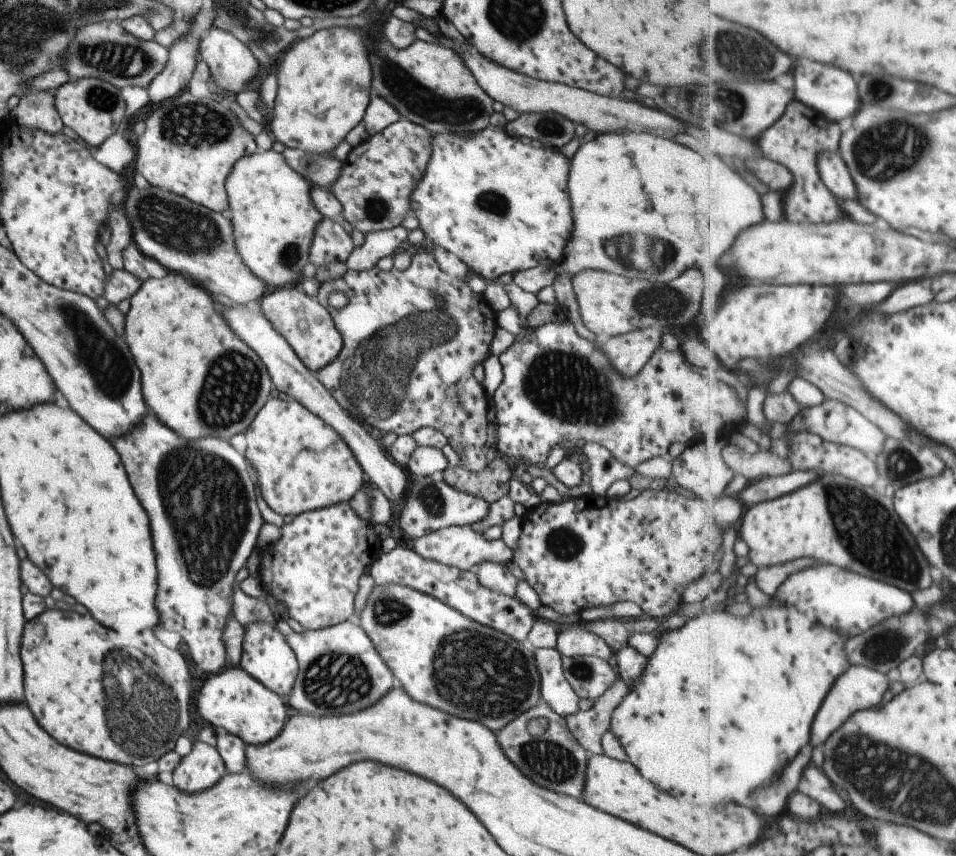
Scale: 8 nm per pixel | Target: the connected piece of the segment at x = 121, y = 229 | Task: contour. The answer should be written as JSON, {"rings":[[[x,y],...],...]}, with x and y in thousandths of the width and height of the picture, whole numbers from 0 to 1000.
{"rings":[[[120,239],[112,245],[111,261],[115,268],[114,283],[109,287],[112,305],[118,315],[129,317],[128,292],[139,278],[137,262],[131,250],[120,243]]]}

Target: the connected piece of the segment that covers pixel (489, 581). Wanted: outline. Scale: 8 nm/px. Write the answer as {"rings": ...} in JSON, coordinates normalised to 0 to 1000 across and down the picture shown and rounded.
{"rings":[[[503,658],[495,665],[500,679],[518,692],[527,694],[536,700],[543,701],[541,696],[541,676],[528,662],[518,658]]]}

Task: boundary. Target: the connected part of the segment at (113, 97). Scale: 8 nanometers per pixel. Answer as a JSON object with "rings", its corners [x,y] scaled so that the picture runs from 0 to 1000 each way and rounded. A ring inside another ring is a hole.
{"rings":[[[97,90],[76,92],[58,105],[56,123],[68,153],[99,175],[109,164],[122,154],[122,145],[129,140],[131,118],[126,104]]]}

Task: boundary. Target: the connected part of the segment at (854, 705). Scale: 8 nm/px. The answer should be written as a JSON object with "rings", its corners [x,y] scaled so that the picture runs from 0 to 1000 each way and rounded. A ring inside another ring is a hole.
{"rings":[[[901,777],[890,779],[884,785],[884,790],[876,797],[876,801],[871,804],[871,808],[867,811],[867,818],[863,818],[863,827],[859,829],[859,836],[855,836],[855,846],[850,846],[848,869],[850,871],[863,869],[865,862],[876,854],[878,849],[883,848],[883,843],[895,832],[926,822],[930,815],[928,811],[930,798],[930,791],[916,780]]]}

